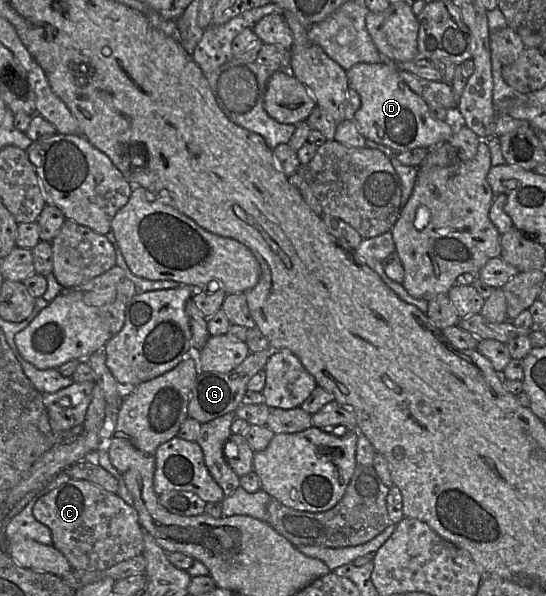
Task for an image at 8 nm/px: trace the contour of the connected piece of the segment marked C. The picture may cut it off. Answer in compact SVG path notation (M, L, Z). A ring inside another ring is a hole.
M70 479L50 491L36 502L33 516L50 529L53 546L65 556L74 570L105 570L143 553L144 530L134 507L116 493L108 492L87 480Z

